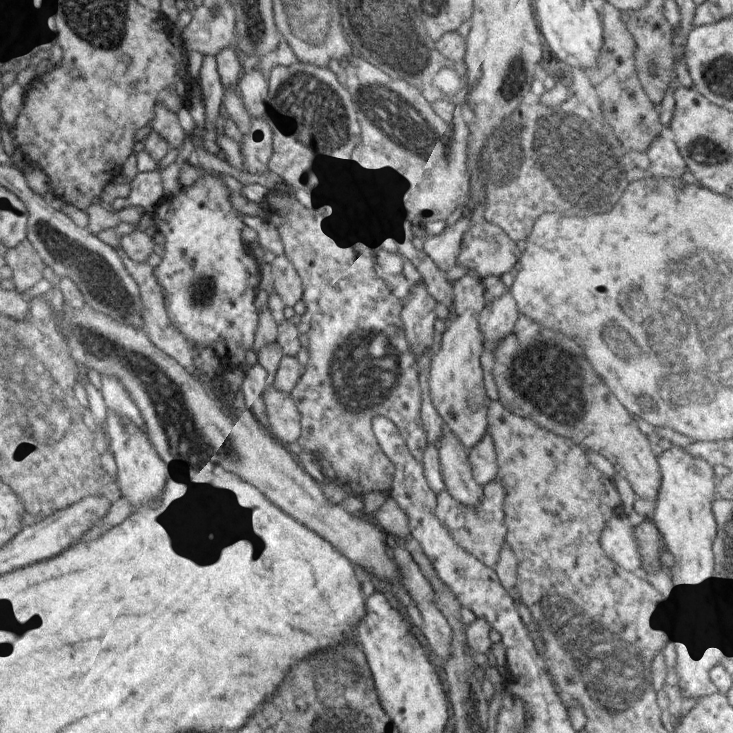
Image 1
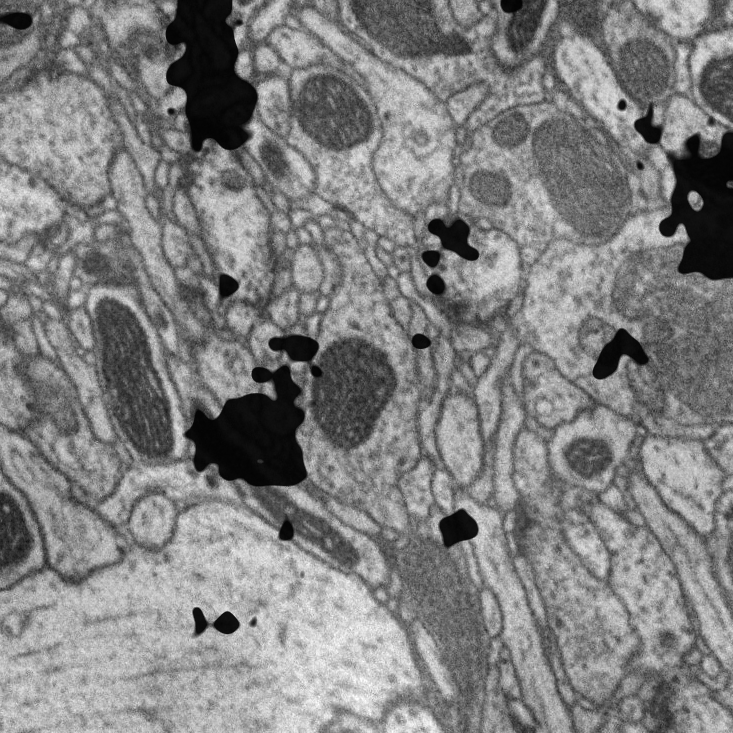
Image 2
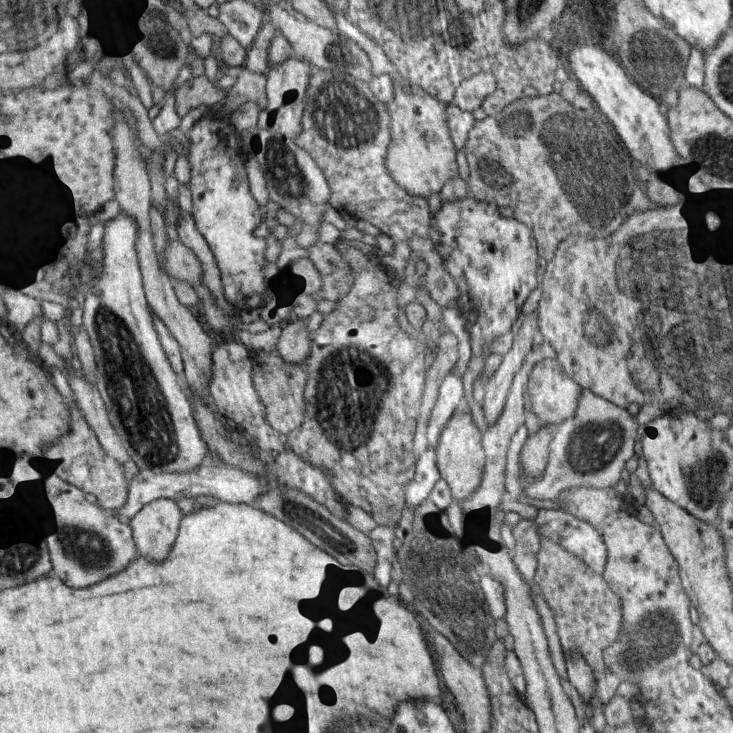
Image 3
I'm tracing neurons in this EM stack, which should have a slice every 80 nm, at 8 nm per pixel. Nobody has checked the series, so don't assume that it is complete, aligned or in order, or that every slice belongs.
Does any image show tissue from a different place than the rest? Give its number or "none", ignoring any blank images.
none

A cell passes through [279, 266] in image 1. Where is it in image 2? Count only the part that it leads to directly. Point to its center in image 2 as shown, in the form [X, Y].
[307, 273]

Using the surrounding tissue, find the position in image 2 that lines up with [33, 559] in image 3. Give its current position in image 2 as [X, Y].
[30, 559]

